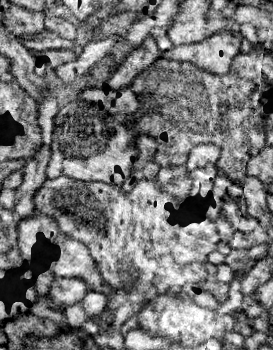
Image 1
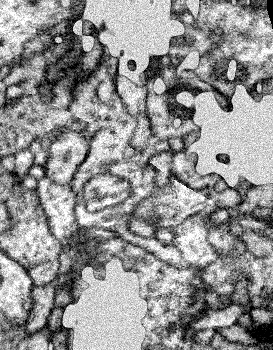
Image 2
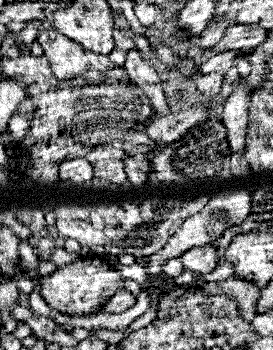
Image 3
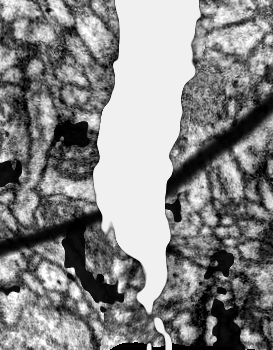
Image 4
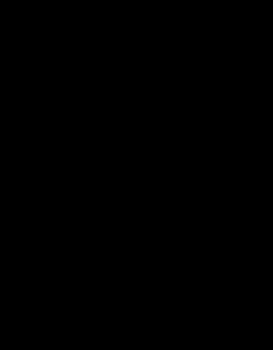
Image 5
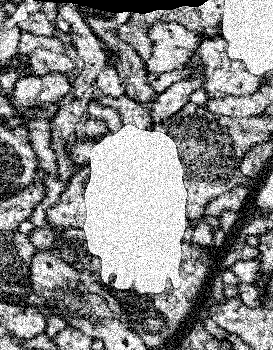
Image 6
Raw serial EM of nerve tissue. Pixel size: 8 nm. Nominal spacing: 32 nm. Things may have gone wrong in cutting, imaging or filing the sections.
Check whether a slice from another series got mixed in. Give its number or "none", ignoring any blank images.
2

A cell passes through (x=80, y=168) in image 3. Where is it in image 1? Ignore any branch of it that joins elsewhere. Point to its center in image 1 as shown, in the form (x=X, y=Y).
(x=205, y=154)

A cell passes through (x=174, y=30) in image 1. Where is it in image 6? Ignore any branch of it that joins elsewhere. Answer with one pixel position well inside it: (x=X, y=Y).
(x=229, y=74)

